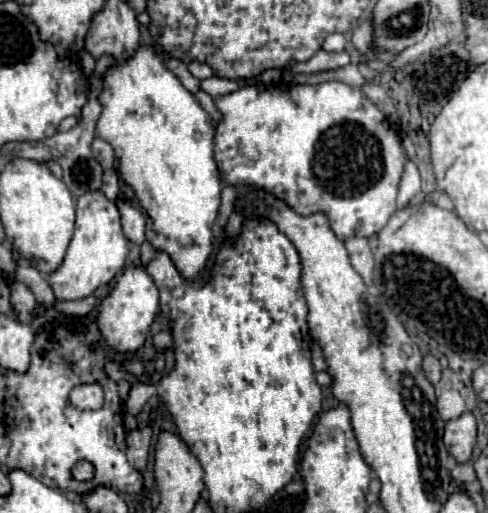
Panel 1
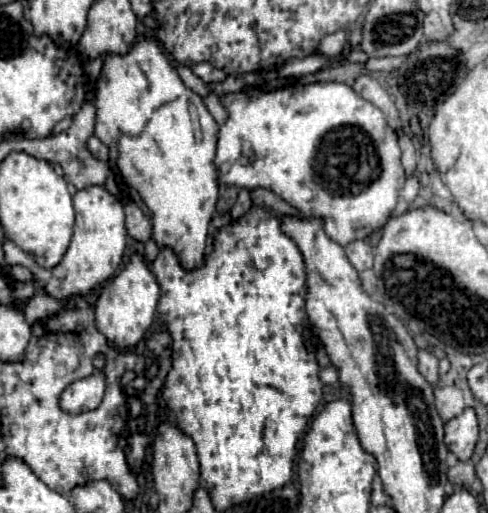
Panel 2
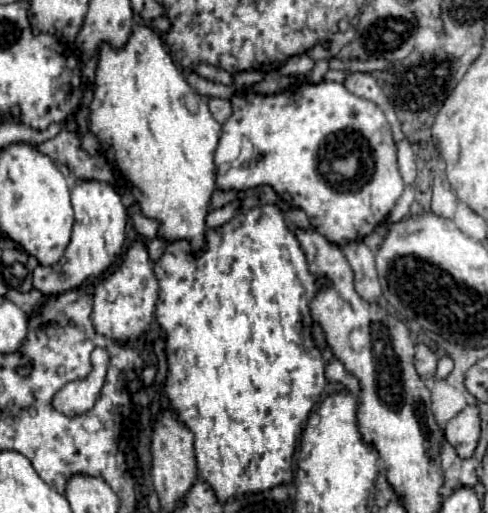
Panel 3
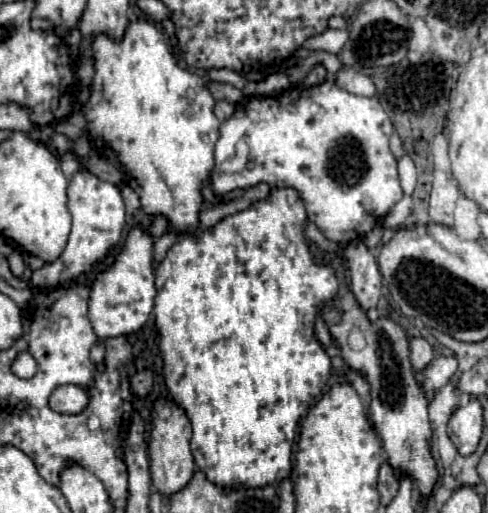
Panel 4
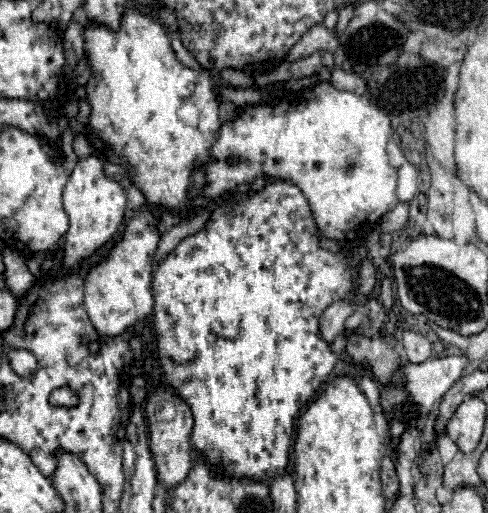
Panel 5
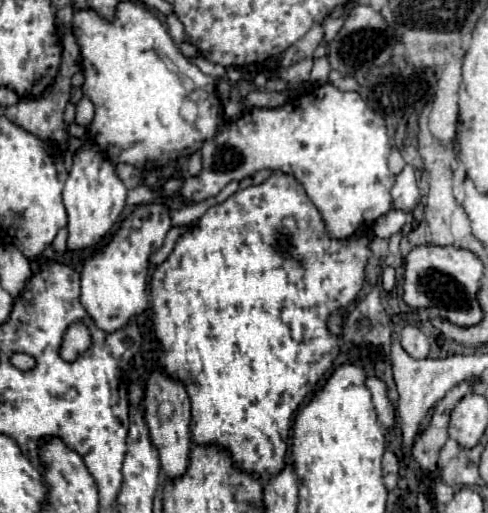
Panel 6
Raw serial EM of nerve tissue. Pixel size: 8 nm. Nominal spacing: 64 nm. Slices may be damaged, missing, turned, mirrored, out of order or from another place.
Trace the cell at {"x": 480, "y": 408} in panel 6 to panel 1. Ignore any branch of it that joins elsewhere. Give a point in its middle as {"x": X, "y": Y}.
{"x": 461, "y": 434}

